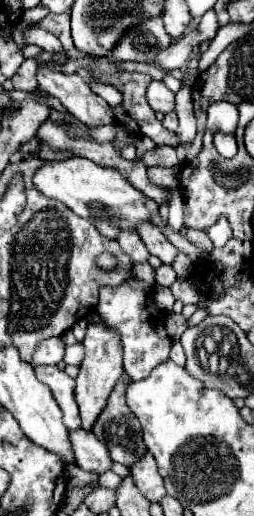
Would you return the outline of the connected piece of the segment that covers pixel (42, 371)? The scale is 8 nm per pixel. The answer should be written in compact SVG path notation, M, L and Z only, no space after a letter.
M41 365L35 367L35 375L51 389L57 405L63 411L63 423L73 431L81 427L81 419L79 419L79 409L75 403L75 379L71 379L65 371L53 367L53 365Z

